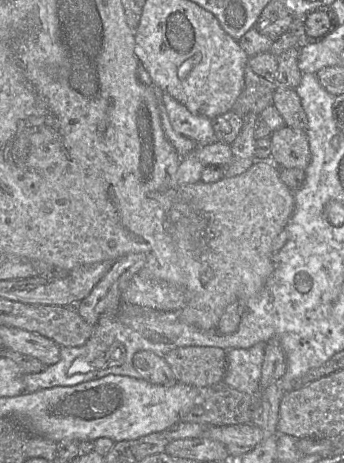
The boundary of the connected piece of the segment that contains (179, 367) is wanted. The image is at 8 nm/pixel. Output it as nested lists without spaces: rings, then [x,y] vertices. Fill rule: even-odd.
[[[213,346],[179,347],[163,357],[178,382],[198,388],[222,382],[227,367],[227,351]]]

